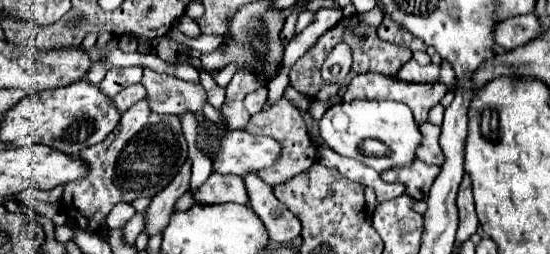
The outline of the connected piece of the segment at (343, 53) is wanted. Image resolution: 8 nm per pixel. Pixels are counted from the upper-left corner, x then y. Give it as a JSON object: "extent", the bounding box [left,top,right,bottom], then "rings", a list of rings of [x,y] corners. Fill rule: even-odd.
{"extent":[321,43,352,82],"rings":[[[340,43],[335,48],[333,52],[327,56],[322,67],[321,76],[324,82],[343,82],[343,78],[349,74],[349,70],[352,67],[352,53],[349,46],[346,43]],[[333,66],[341,66],[341,72],[337,76],[331,74],[331,68]]]}

